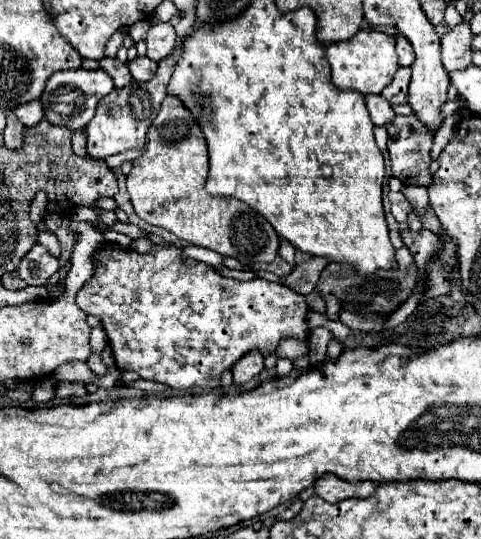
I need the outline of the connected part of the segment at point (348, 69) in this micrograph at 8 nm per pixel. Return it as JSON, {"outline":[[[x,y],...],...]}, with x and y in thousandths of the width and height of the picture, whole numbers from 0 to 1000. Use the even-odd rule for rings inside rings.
{"outline":[[[751,54],[742,65],[734,65],[721,76],[688,80],[680,87],[680,109],[692,135],[688,150],[705,165],[734,165],[755,176],[788,176],[813,154],[817,135],[830,128],[821,72],[771,54]]]}

